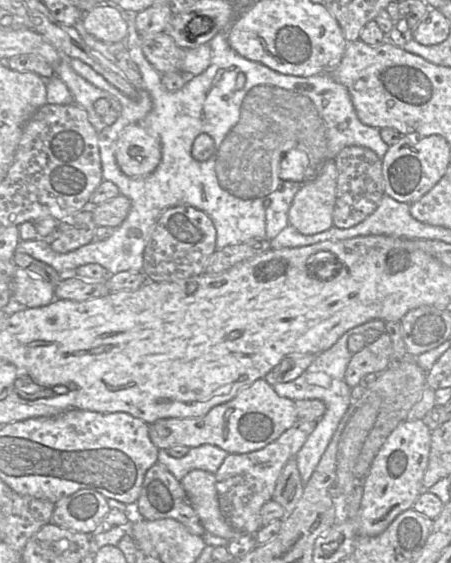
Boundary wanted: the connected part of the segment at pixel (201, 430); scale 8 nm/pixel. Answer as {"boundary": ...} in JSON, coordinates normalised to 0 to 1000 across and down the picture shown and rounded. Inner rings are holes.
{"boundary":[[[583,671],[539,689],[506,714],[472,723],[457,737],[428,742],[359,742],[330,755],[335,783],[350,798],[388,790],[421,796],[450,789],[479,790],[510,805],[550,805],[610,783],[659,746],[654,714],[619,703]]]}

